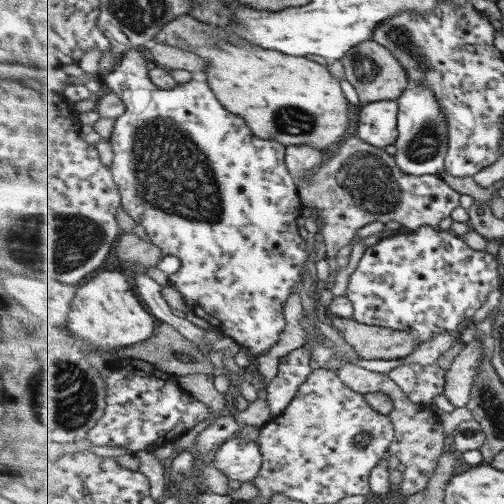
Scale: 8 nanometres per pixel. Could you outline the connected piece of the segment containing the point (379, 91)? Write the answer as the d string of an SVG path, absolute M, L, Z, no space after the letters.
M369 40L356 46L345 59L341 60L345 68L346 80L356 89L356 94L364 104L380 100L398 100L404 90L411 86L408 70L393 53L381 44Z

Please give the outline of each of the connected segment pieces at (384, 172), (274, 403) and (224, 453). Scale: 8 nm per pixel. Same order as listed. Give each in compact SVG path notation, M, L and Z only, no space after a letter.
M351 137L342 143L336 155L328 154L324 163L308 176L302 176L296 183L300 188L300 199L305 206L318 214L319 231L325 245L325 258L336 258L337 253L347 245L353 244L357 238L357 230L379 220L379 222L395 222L405 226L411 232L418 231L425 225L433 225L439 230L439 222L452 216L452 212L461 206L461 194L448 186L439 175L417 176L404 171L394 155L387 154L384 149L377 148L361 137Z
M304 346L280 358L277 378L268 386L268 401L273 417L288 410L301 385L314 371L311 361L311 351Z
M246 437L229 439L217 448L212 458L221 473L239 483L255 481L264 462L259 443Z

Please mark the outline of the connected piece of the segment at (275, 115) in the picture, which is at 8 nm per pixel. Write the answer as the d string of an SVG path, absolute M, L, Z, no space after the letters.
M181 15L176 21L165 25L162 31L157 33L153 43L167 44L203 57L207 61L207 72L204 73L203 78L209 80L209 86L213 88L213 92L217 92L217 98L221 104L229 109L229 112L243 116L247 120L247 125L253 128L253 133L257 136L265 140L276 140L287 147L308 144L326 151L335 142L339 143L343 134L347 132L351 120L349 120L348 101L343 94L341 82L327 70L328 64L324 66L311 62L303 56L287 56L281 52L253 46L253 44L243 44L243 46L229 44L221 40L219 34L221 29L218 26L201 22L191 15Z

